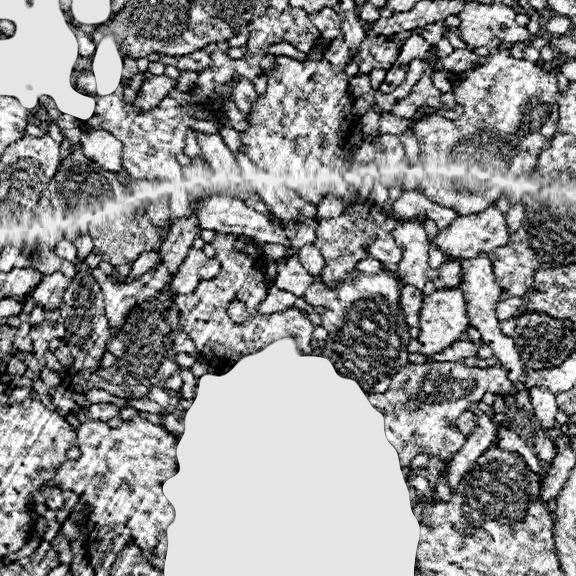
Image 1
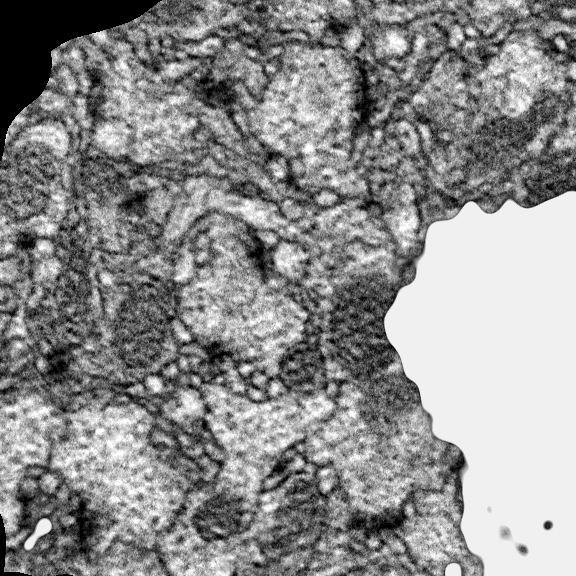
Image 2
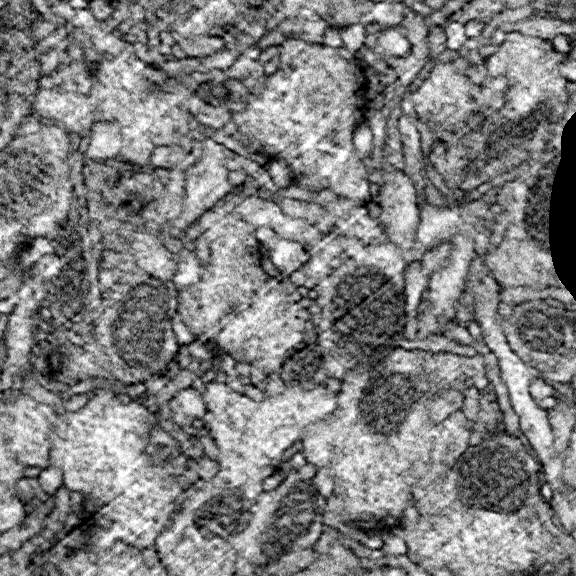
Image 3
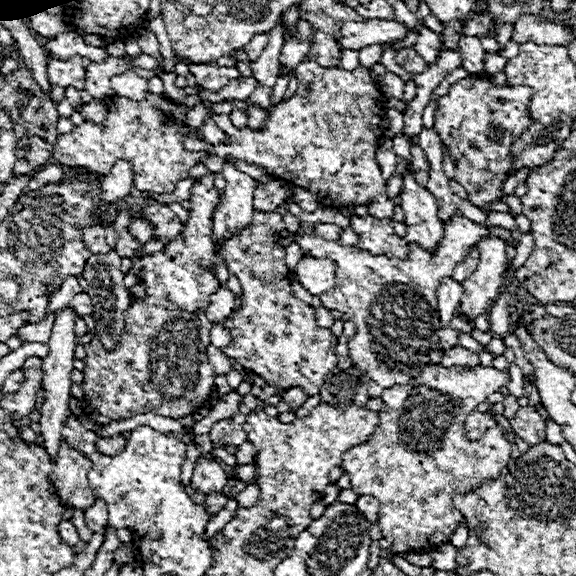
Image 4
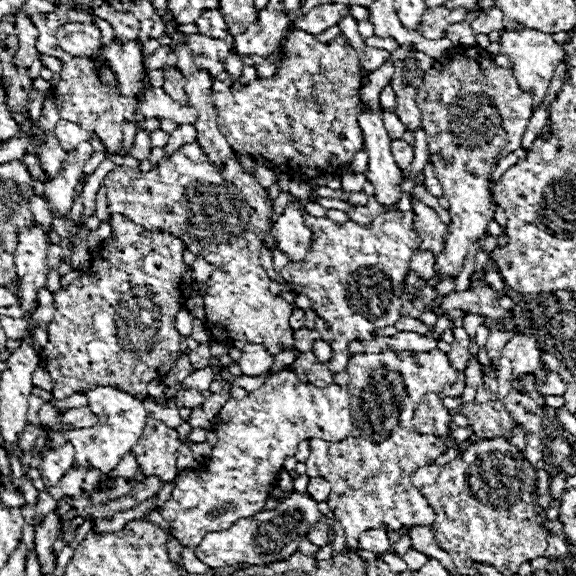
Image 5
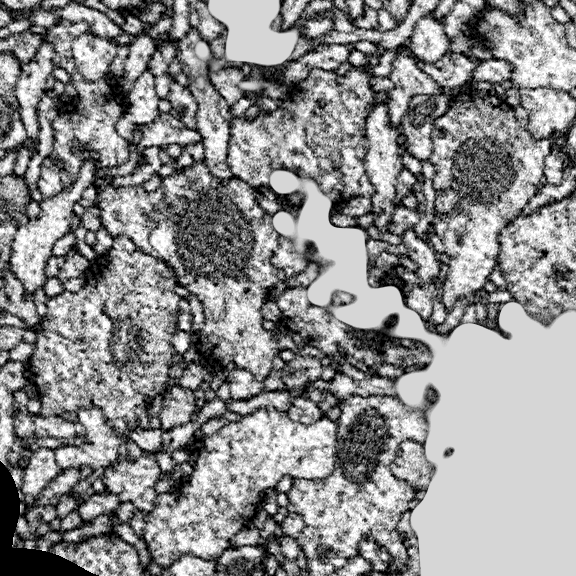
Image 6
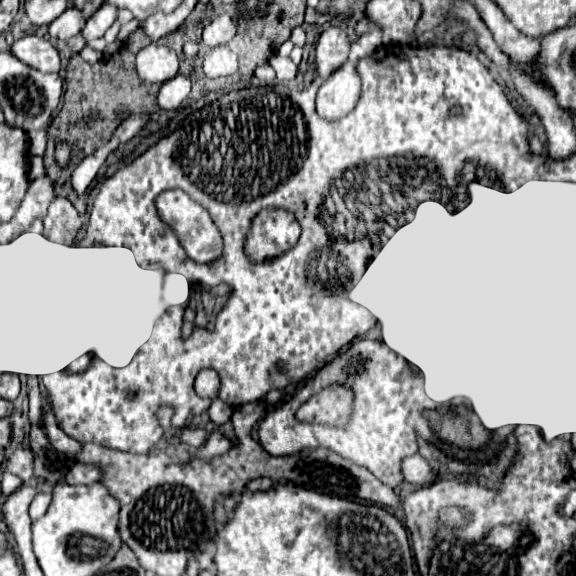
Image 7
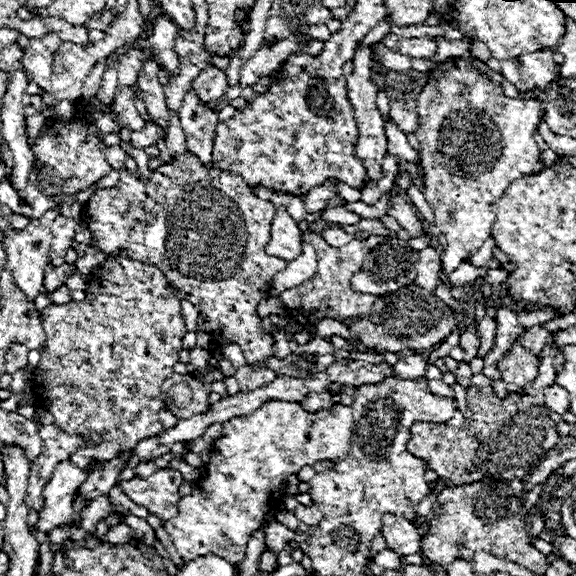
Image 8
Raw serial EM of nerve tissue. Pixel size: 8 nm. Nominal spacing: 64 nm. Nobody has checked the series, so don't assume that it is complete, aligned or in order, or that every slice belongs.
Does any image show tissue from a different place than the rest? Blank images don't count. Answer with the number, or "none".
7

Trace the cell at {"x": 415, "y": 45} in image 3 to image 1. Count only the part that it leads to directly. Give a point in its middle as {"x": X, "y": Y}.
{"x": 394, "y": 77}

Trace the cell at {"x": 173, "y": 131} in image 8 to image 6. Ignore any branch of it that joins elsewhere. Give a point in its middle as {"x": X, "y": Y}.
{"x": 191, "y": 153}

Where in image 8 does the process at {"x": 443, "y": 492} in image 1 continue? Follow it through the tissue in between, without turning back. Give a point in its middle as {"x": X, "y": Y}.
{"x": 379, "y": 477}

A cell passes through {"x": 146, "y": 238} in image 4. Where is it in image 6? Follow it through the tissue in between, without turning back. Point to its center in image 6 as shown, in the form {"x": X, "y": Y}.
{"x": 104, "y": 242}

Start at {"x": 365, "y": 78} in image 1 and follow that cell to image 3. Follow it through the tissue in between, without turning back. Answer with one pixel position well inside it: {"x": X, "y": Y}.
{"x": 407, "y": 68}

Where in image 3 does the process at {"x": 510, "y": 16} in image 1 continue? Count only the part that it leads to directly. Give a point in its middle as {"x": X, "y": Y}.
{"x": 480, "y": 10}

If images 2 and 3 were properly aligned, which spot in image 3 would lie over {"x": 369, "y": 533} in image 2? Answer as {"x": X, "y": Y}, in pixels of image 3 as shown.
{"x": 369, "y": 533}

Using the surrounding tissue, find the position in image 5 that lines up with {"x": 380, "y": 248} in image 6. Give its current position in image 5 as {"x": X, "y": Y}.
{"x": 379, "y": 206}

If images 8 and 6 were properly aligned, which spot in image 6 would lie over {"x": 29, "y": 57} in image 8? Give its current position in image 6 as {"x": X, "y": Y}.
{"x": 53, "y": 41}

